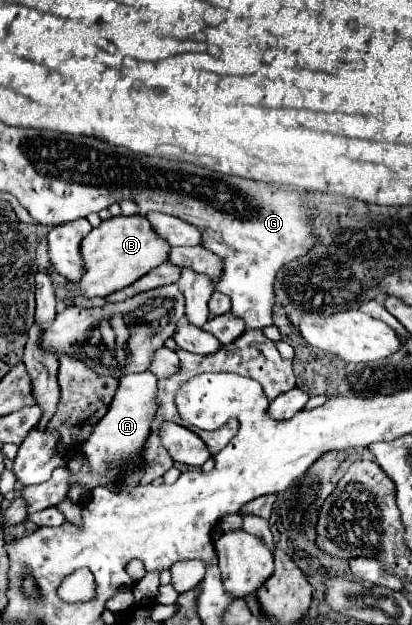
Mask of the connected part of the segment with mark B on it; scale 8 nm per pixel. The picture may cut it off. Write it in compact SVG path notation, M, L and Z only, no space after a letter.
M118 215L102 221L100 227L92 229L90 235L82 241L82 257L86 263L86 275L82 277L80 285L68 283L72 293L84 297L106 297L114 291L120 291L140 277L144 277L150 269L156 269L164 261L168 261L168 241L154 233L150 221L144 215Z

